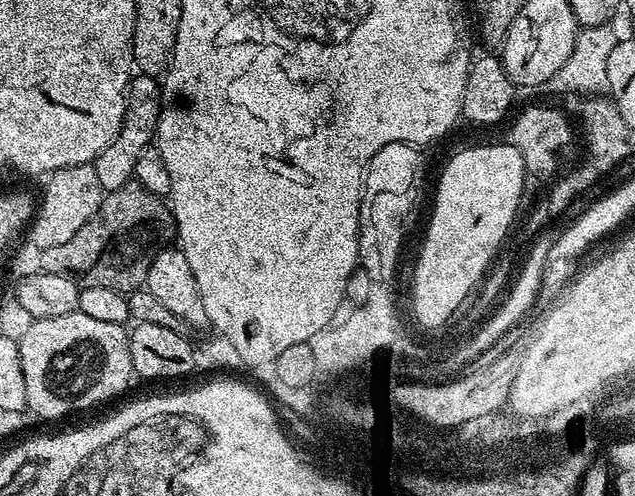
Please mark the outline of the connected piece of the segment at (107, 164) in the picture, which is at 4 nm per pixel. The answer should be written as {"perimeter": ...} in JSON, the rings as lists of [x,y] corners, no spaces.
{"perimeter":[[[137,75],[128,85],[128,105],[124,108],[124,121],[110,146],[102,150],[94,161],[98,170],[98,182],[105,193],[110,193],[124,187],[136,175],[138,154],[146,150],[155,141],[156,127],[160,121],[160,98],[162,88],[151,76]]]}

